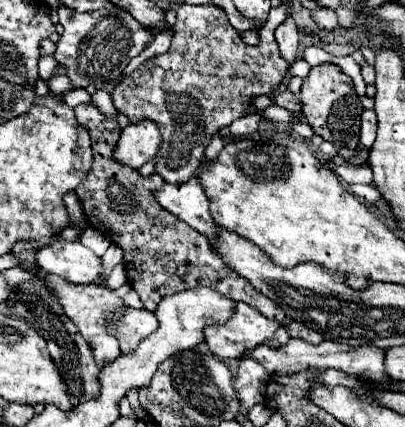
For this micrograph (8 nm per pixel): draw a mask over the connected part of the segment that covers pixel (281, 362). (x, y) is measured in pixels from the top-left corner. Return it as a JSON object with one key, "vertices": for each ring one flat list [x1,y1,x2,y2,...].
{"vertices":[[291,339,287,345,279,349,271,349,267,345,259,345,253,351,249,351,245,357,255,357,269,373,281,373,281,375,293,375,297,371,305,371,309,367,335,367,341,369,349,375,355,375,359,379,389,379,385,371,385,351,373,345,363,345,363,347,351,347,345,343,335,343,335,341,323,341,319,345,309,345,303,339]]}

